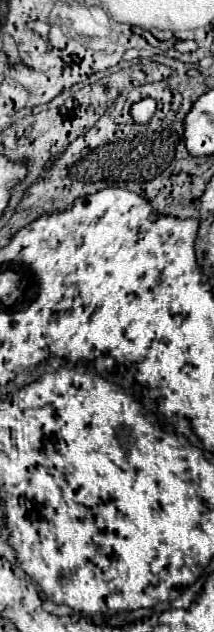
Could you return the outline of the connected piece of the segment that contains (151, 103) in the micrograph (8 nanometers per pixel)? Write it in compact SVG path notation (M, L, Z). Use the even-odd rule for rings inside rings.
M145 98L145 100L137 102L137 104L131 108L131 114L133 114L133 120L139 122L139 124L149 122L149 118L155 114L155 100L153 100L153 98Z

